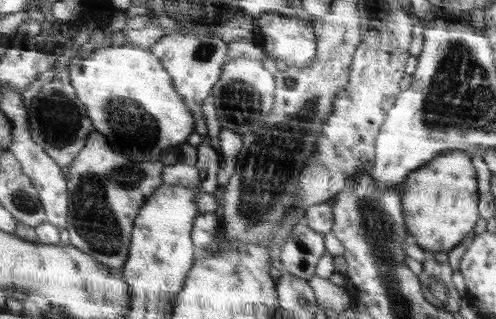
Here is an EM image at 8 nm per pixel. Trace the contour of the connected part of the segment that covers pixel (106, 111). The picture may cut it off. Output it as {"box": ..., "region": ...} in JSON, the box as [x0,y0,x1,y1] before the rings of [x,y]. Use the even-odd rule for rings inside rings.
{"box":[67,43,195,156],"region":[[[127,43],[95,49],[84,58],[73,59],[67,77],[87,110],[94,131],[103,134],[115,152],[127,156],[131,150],[143,150],[145,142],[145,150],[159,148],[163,154],[165,148],[181,145],[193,134],[195,119],[175,92],[162,61],[139,45]]]}

